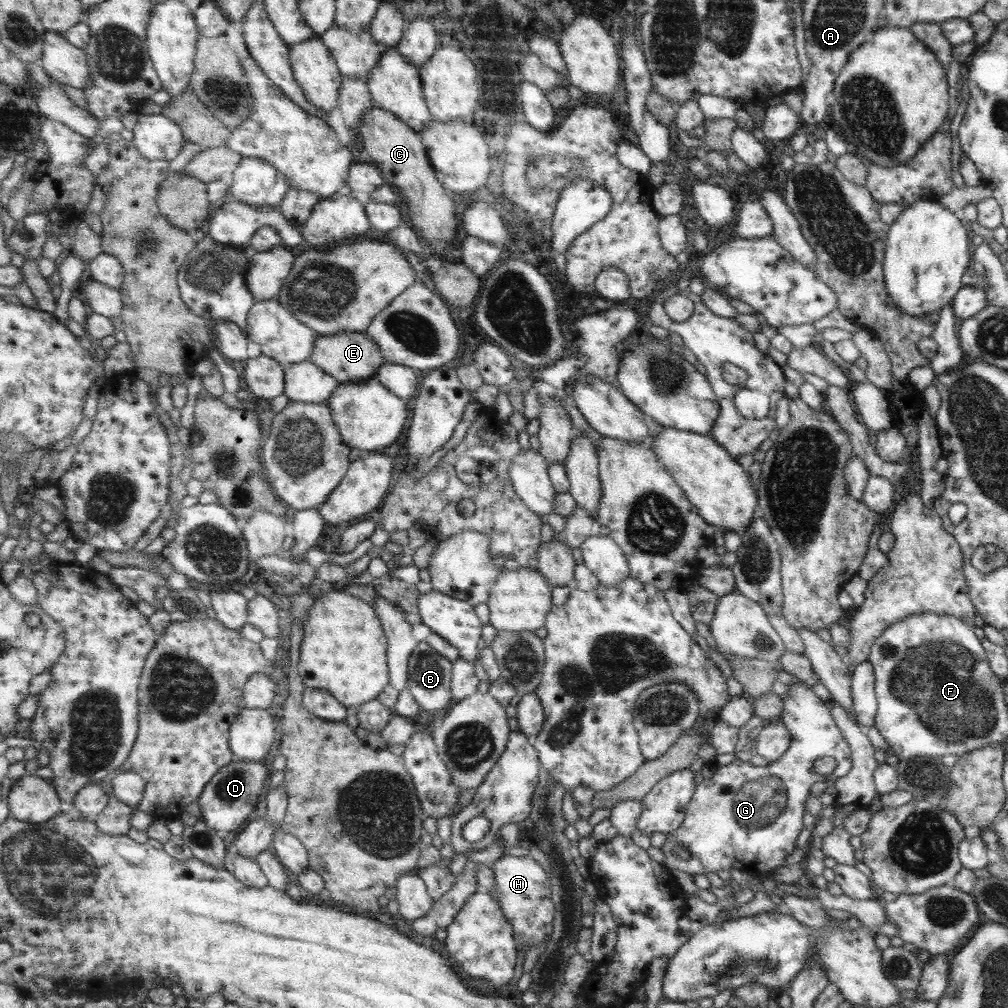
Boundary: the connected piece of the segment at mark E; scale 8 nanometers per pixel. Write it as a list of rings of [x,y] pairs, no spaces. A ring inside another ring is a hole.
[[[340,332],[317,337],[312,360],[319,368],[331,373],[340,383],[369,379],[378,374],[378,369],[386,362],[379,345],[367,332]]]

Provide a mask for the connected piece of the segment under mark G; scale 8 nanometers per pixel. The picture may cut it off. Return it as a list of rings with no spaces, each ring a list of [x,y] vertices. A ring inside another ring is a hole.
[[[798,679],[788,687],[786,696],[782,698],[779,720],[789,731],[789,746],[778,760],[759,768],[735,758],[727,766],[716,767],[715,773],[709,779],[703,779],[698,784],[694,798],[687,807],[686,819],[682,826],[668,834],[667,842],[661,848],[666,857],[665,863],[672,870],[679,869],[692,875],[704,874],[713,879],[717,870],[729,872],[731,869],[737,869],[749,871],[753,876],[771,874],[775,868],[783,866],[783,858],[794,849],[795,839],[803,828],[801,816],[806,812],[804,802],[809,795],[811,784],[845,776],[849,771],[850,750],[832,719],[827,703],[817,698],[817,695]],[[824,756],[832,758],[836,768],[829,775],[816,774],[811,770],[811,765]],[[678,844],[690,850],[692,855],[687,860],[678,857]]]

